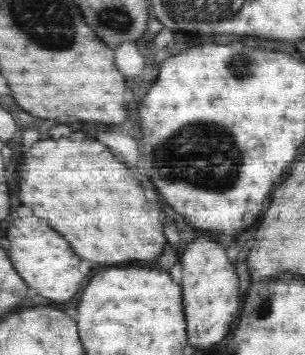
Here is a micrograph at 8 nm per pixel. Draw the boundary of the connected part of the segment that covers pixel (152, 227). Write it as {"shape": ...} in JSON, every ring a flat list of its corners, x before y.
{"shape":[[73,133,71,137,57,141,43,139,31,147,29,155,33,159,23,159,17,171,19,197,23,205,31,207,37,217,47,219,49,225,53,225,53,229,57,229,83,259,97,259,103,265,151,263,159,259,165,249,159,203,149,201,147,191,135,181,133,171,111,155,103,143,89,141,83,133]]}

